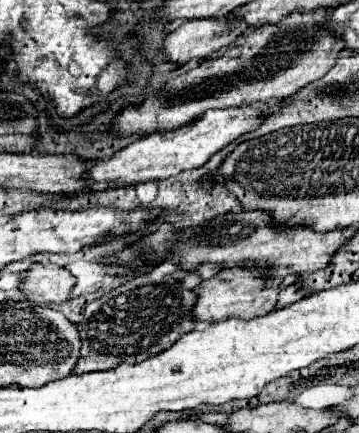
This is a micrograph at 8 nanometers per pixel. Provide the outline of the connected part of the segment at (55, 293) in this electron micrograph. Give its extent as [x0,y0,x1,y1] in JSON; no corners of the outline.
[21,263,75,303]

